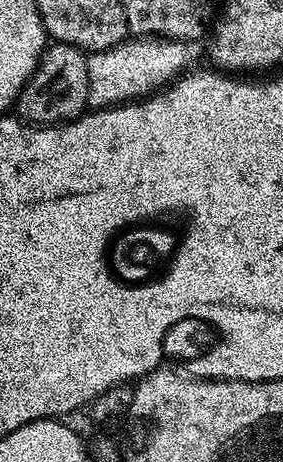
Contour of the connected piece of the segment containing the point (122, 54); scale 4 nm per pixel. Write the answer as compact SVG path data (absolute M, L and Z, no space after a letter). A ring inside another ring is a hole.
M179 39L127 40L104 51L93 51L87 55L89 69L88 104L92 108L114 107L155 94L156 91L174 84L180 75L192 70L199 59L198 46L183 43Z

